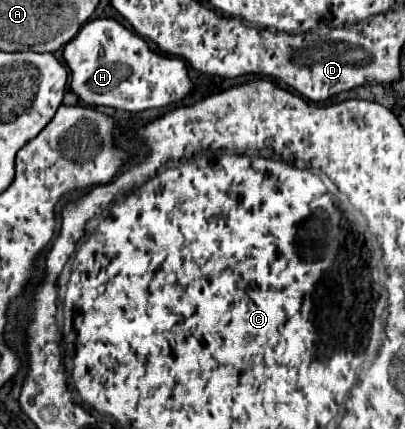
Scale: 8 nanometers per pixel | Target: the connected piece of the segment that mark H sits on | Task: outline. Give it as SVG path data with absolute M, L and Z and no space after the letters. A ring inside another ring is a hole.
M115 19L89 21L75 39L65 45L63 57L71 69L71 89L87 103L123 111L145 111L183 101L193 93L183 59L153 51L143 37L125 29Z

